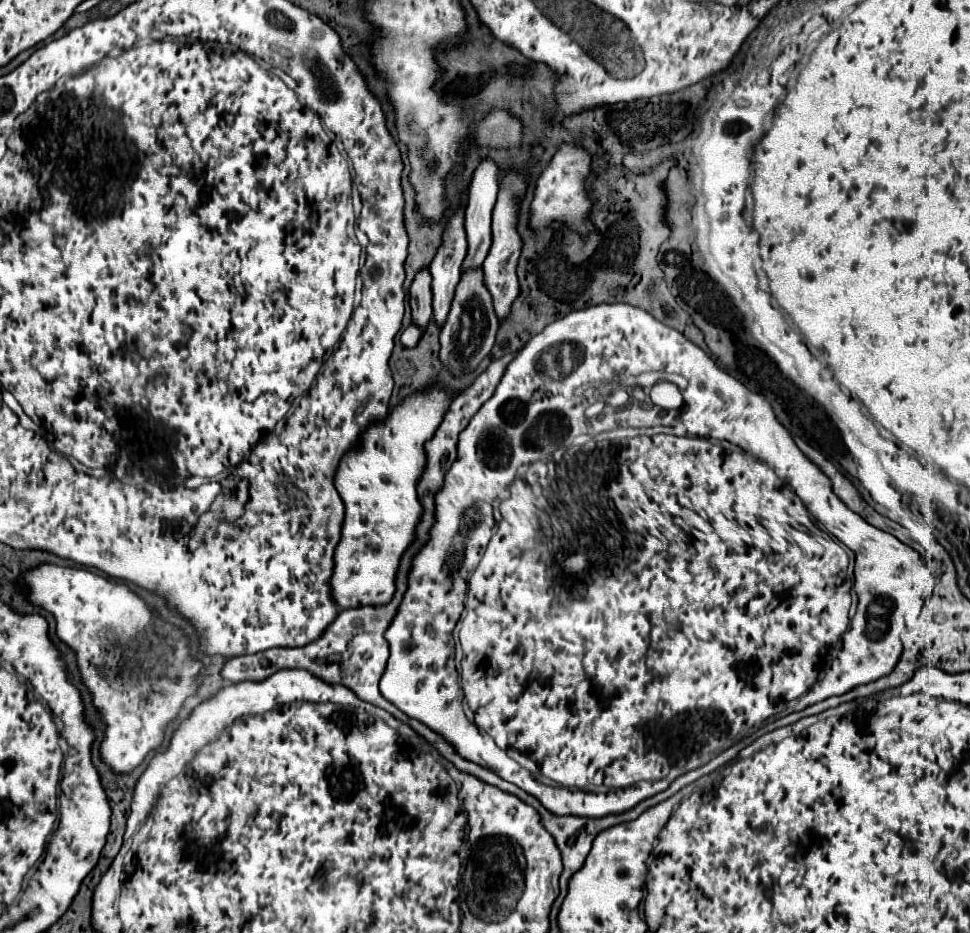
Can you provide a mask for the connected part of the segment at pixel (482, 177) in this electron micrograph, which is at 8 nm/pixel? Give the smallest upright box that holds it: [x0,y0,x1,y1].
[463,159,499,269]

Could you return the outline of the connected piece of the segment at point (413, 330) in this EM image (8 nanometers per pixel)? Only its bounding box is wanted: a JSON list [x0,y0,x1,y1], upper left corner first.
[401,325,423,347]

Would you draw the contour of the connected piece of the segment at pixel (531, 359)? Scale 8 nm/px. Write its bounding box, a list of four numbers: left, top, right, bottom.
[379,303,935,817]

